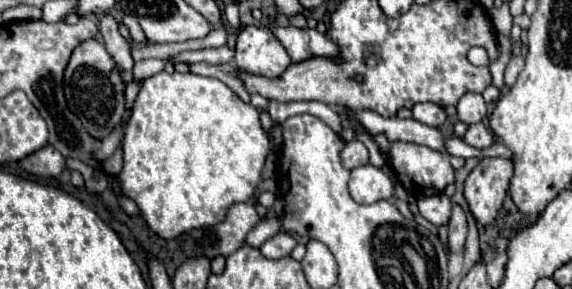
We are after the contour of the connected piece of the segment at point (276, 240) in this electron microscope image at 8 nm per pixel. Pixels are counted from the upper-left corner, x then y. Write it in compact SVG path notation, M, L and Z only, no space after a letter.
M278 231L260 247L260 251L268 259L280 259L280 257L288 257L294 247L296 247L296 239L286 231Z

